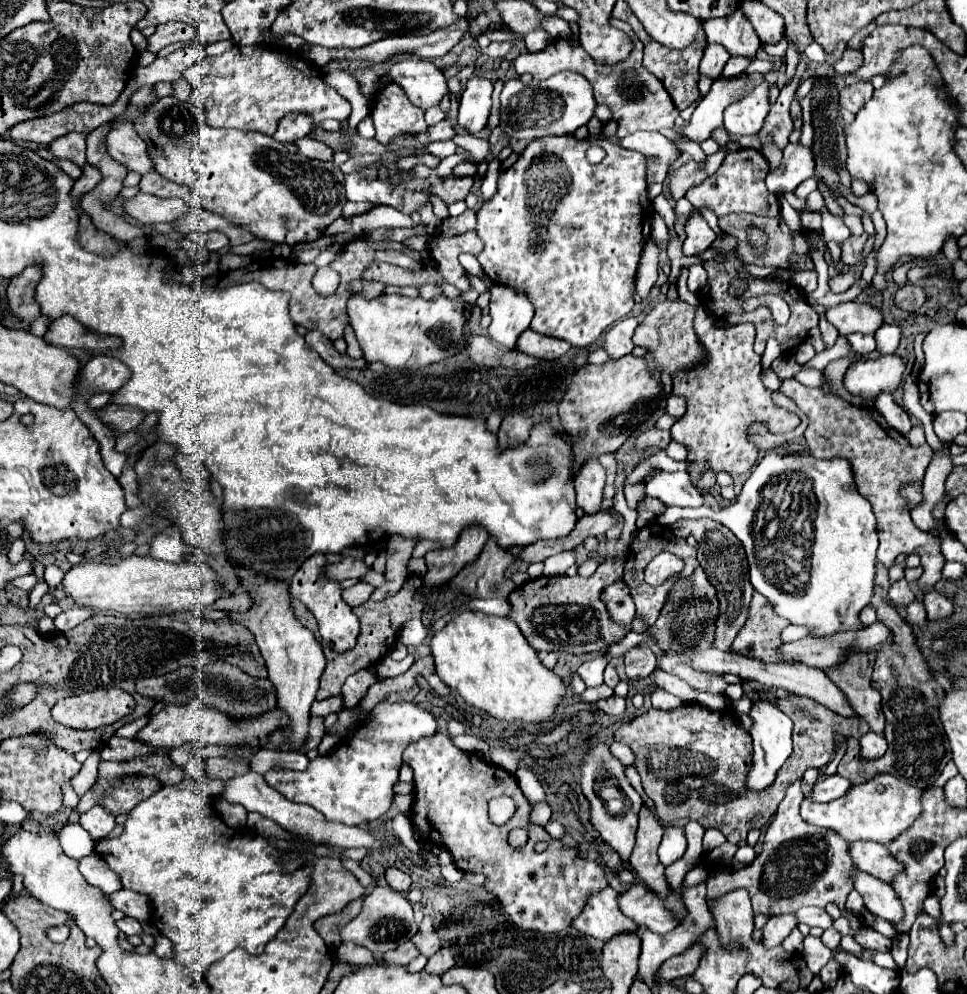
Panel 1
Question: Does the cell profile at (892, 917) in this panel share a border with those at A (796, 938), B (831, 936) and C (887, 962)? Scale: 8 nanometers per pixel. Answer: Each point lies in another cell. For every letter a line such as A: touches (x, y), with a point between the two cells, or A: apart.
A: apart
B: apart
C: apart

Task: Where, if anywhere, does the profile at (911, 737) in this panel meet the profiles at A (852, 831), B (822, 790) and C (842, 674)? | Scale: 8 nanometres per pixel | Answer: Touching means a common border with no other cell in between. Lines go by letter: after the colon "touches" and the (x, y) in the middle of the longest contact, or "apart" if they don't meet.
A: touches (891, 775)
B: touches (845, 777)
C: touches (878, 693)

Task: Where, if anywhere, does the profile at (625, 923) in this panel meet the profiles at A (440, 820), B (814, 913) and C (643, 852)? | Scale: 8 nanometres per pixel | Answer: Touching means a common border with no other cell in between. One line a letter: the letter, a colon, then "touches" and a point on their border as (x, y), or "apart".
A: touches (586, 904)
B: apart
C: apart

